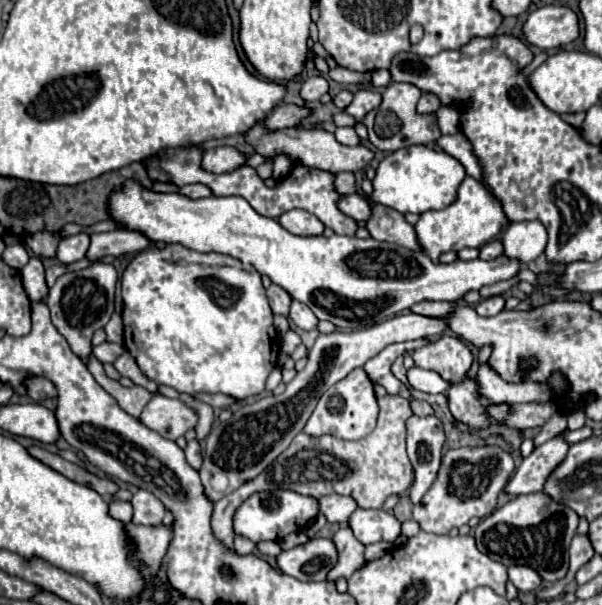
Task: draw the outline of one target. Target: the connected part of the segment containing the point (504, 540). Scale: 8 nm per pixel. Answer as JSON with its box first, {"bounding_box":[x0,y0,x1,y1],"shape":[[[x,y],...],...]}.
{"bounding_box":[474,492,578,582],"shape":[[[544,492],[524,494],[494,510],[474,530],[480,552],[504,566],[530,566],[546,582],[556,582],[568,574],[568,546],[578,528],[578,516],[566,504],[552,500]]]}

